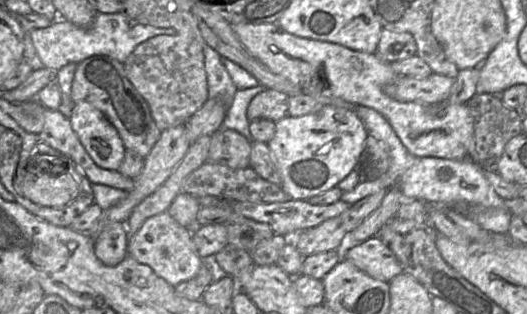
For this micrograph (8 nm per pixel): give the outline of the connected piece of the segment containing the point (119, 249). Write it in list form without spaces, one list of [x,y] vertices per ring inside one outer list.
[[[115,222],[100,230],[95,238],[96,257],[105,265],[115,266],[127,255],[127,228],[125,223]]]

